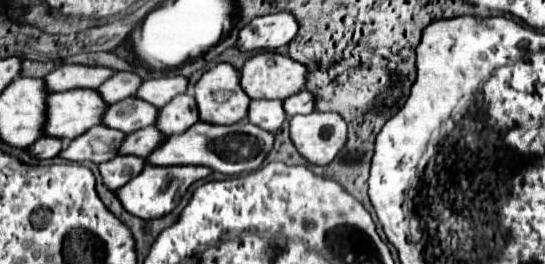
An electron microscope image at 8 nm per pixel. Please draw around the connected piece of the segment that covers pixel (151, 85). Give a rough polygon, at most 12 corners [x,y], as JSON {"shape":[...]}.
{"shape":[[163,76],[143,82],[137,100],[155,108],[187,92],[187,78]]}

